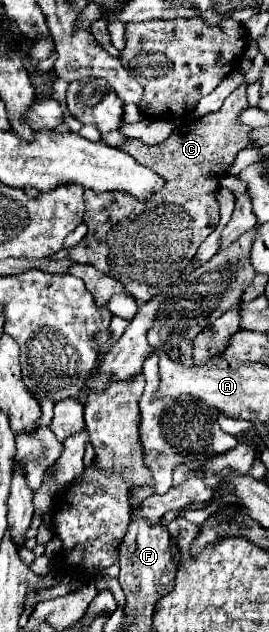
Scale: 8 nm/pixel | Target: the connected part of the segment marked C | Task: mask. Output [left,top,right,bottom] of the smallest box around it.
[68,85,250,301]

